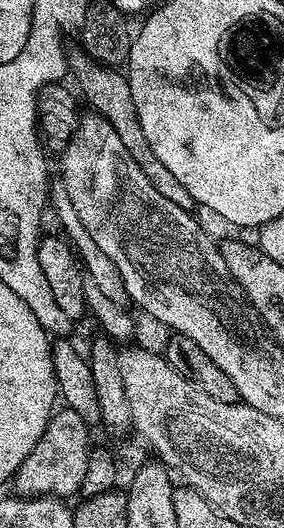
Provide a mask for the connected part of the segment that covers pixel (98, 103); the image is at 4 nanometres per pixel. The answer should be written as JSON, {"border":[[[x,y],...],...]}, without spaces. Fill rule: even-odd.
{"border":[[[84,53],[70,54],[68,61],[71,75],[77,78],[77,83],[81,86],[86,101],[93,106],[90,108],[107,121],[111,121],[111,126],[115,128],[115,133],[119,133],[119,137],[122,138],[127,153],[131,153],[131,157],[135,157],[139,169],[143,169],[143,173],[147,173],[147,177],[151,177],[151,185],[155,185],[155,189],[159,189],[159,193],[163,193],[163,197],[167,197],[167,201],[179,205],[179,209],[195,212],[198,206],[195,197],[191,197],[191,193],[187,193],[187,189],[183,189],[183,185],[179,185],[179,180],[168,171],[167,165],[163,165],[163,161],[159,161],[159,157],[155,157],[155,149],[151,149],[151,144],[147,142],[147,136],[143,134],[143,125],[139,125],[139,113],[135,113],[135,100],[131,98],[131,85],[128,78],[120,70],[103,67]]]}

